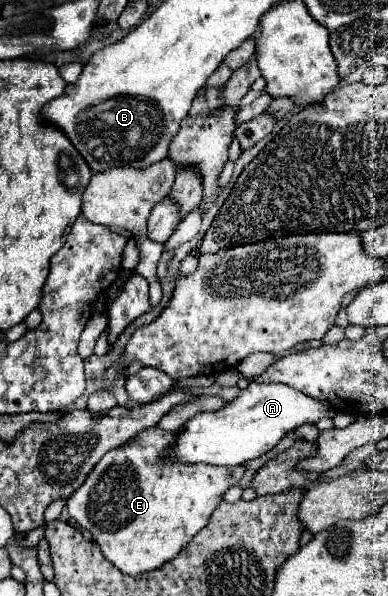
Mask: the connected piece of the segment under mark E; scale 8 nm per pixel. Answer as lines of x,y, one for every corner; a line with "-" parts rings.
148,428
140,432
132,442
122,444
102,456
102,460
88,474
86,482
68,498
66,508
82,528
90,530
94,542
102,548
102,554
124,574
144,574
160,568
172,560
184,544
188,544
210,520
224,492
238,484
246,466
208,466
208,464
180,464
172,458
162,458
162,446
176,444
176,434
162,428

